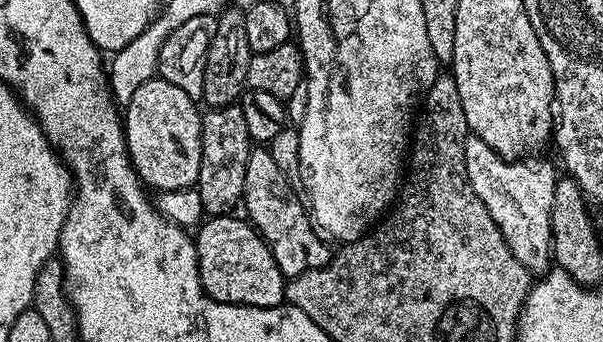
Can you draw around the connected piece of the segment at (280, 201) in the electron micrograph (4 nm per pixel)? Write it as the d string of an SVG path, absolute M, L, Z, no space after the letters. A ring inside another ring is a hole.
M258 145L251 150L244 169L242 203L246 207L245 214L263 241L270 246L272 257L276 257L276 265L287 280L295 279L313 267L322 267L330 261L332 254L331 248L326 248L327 240L316 230L303 200L294 196L294 186L291 180L284 177L284 173L280 173L269 149Z

